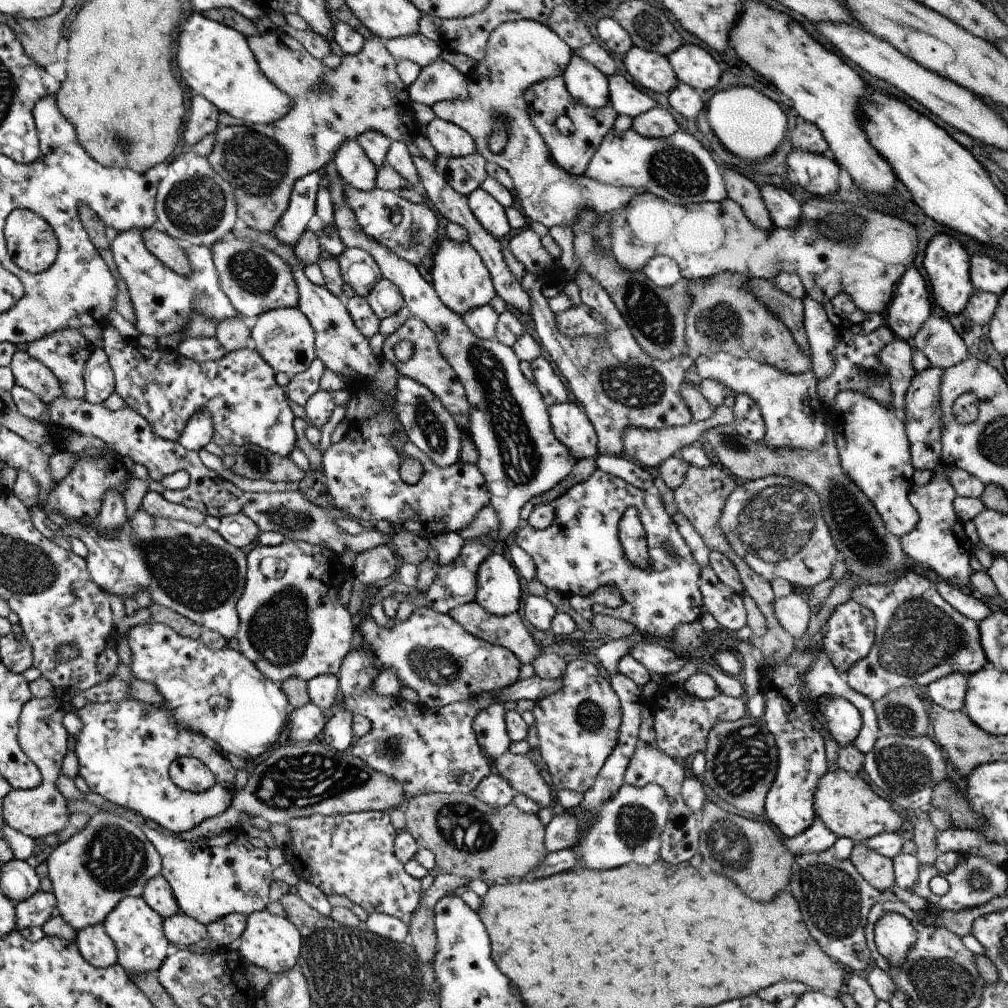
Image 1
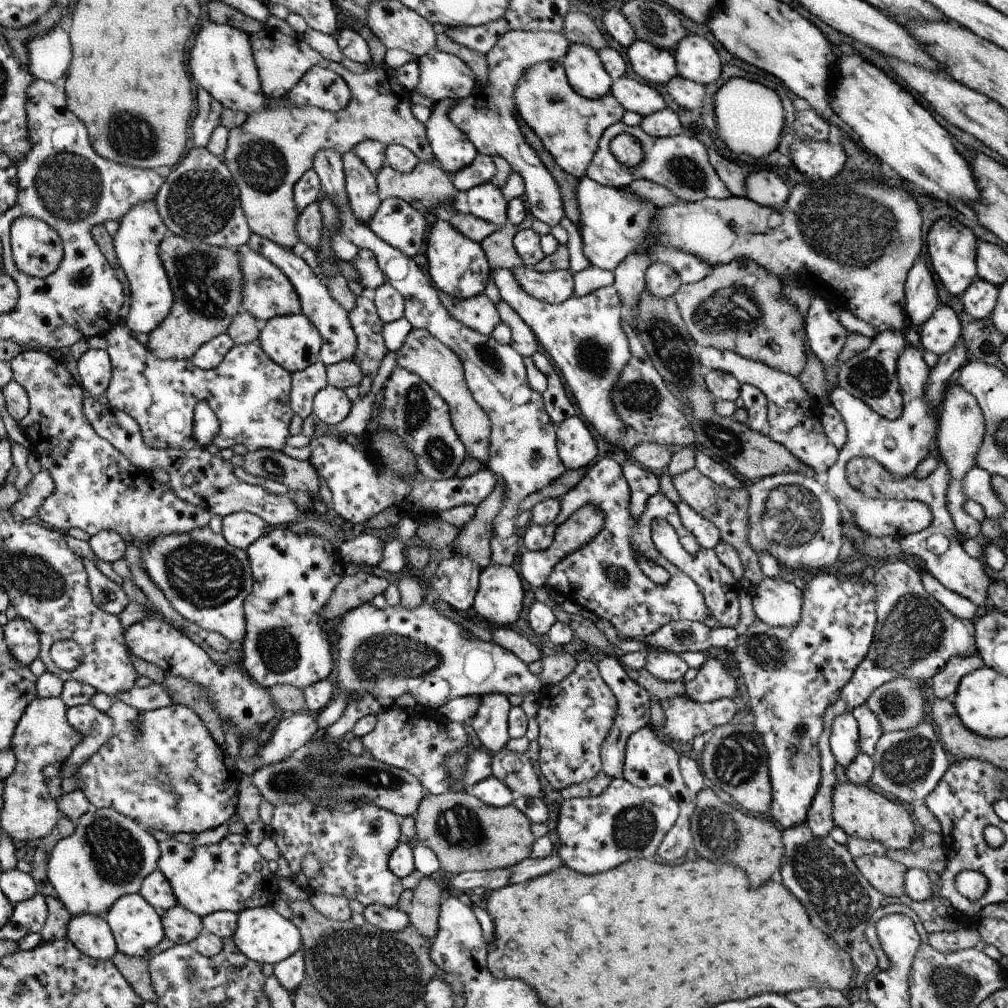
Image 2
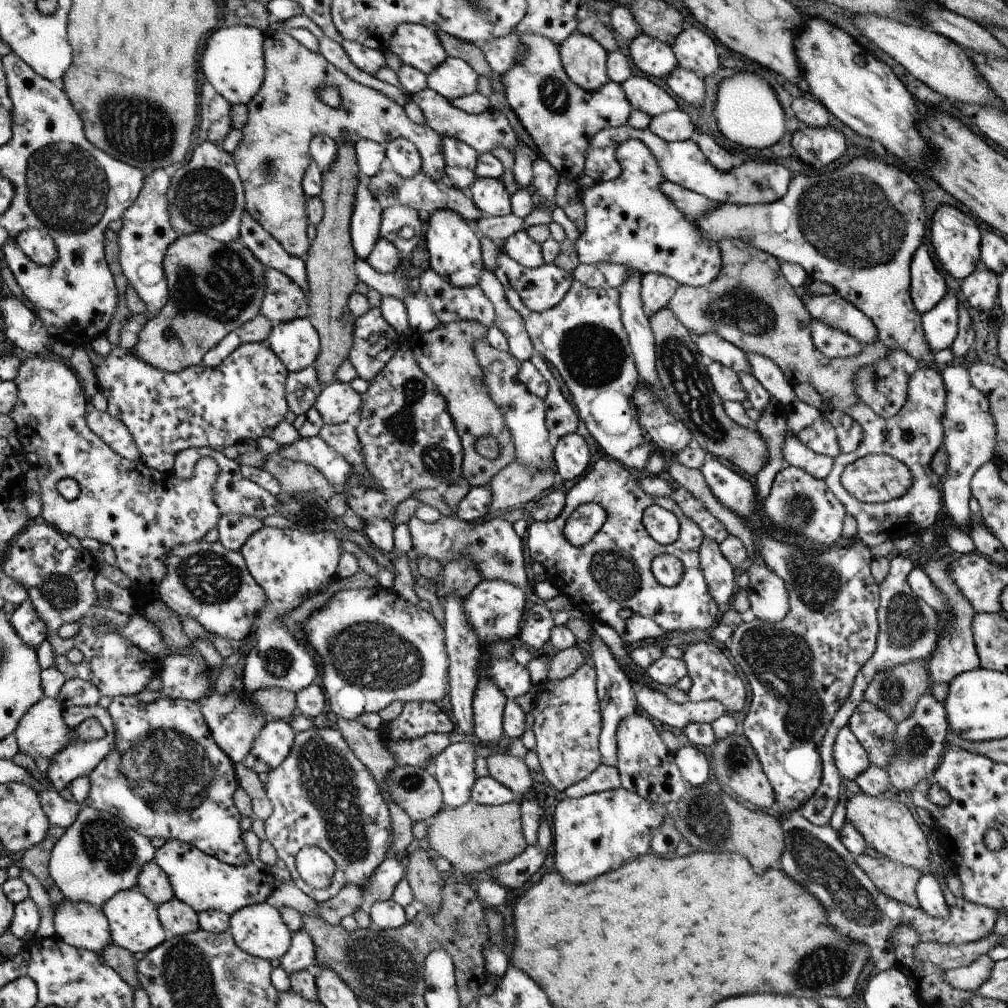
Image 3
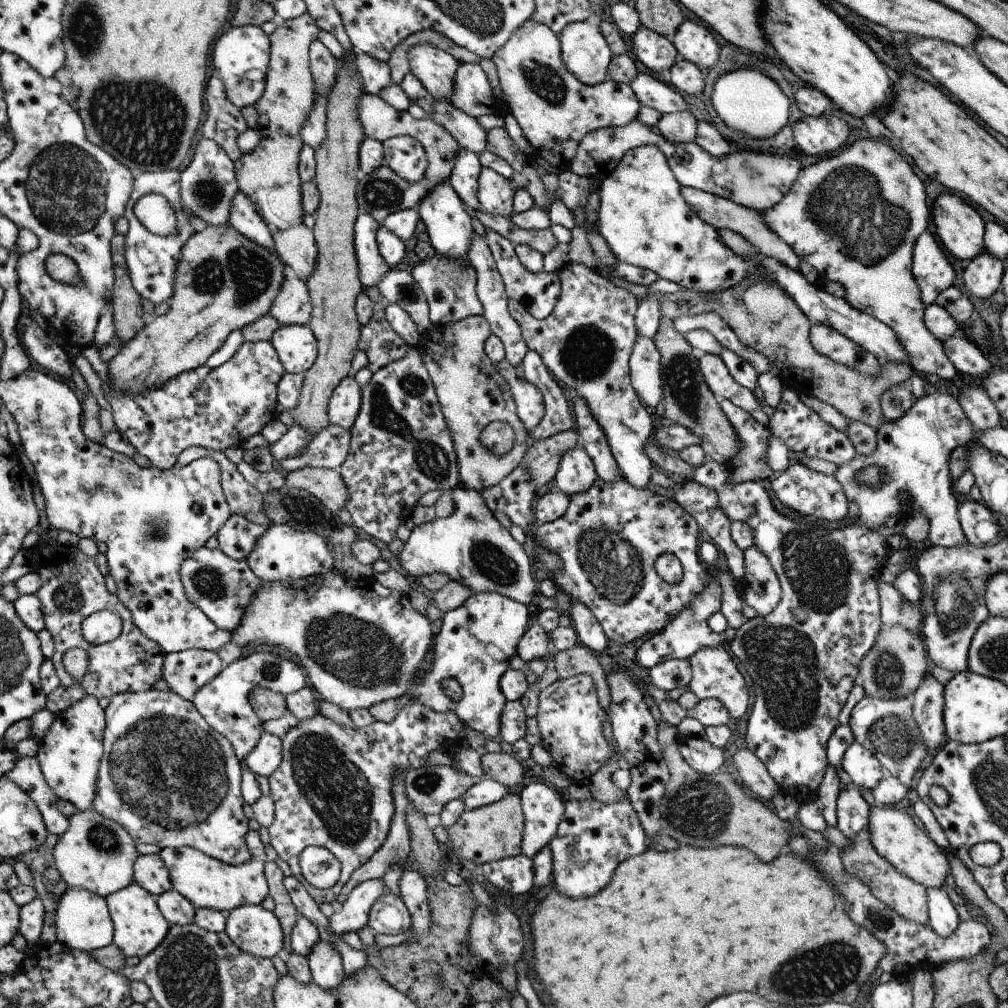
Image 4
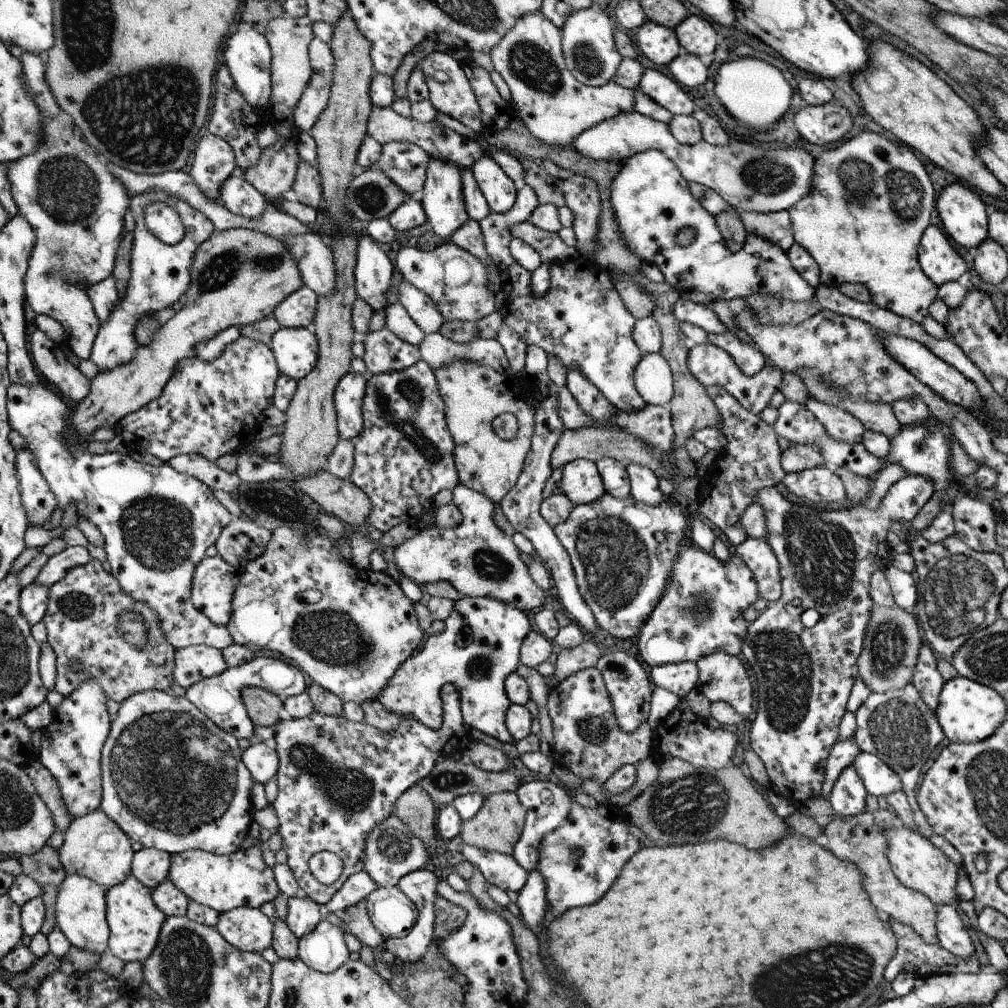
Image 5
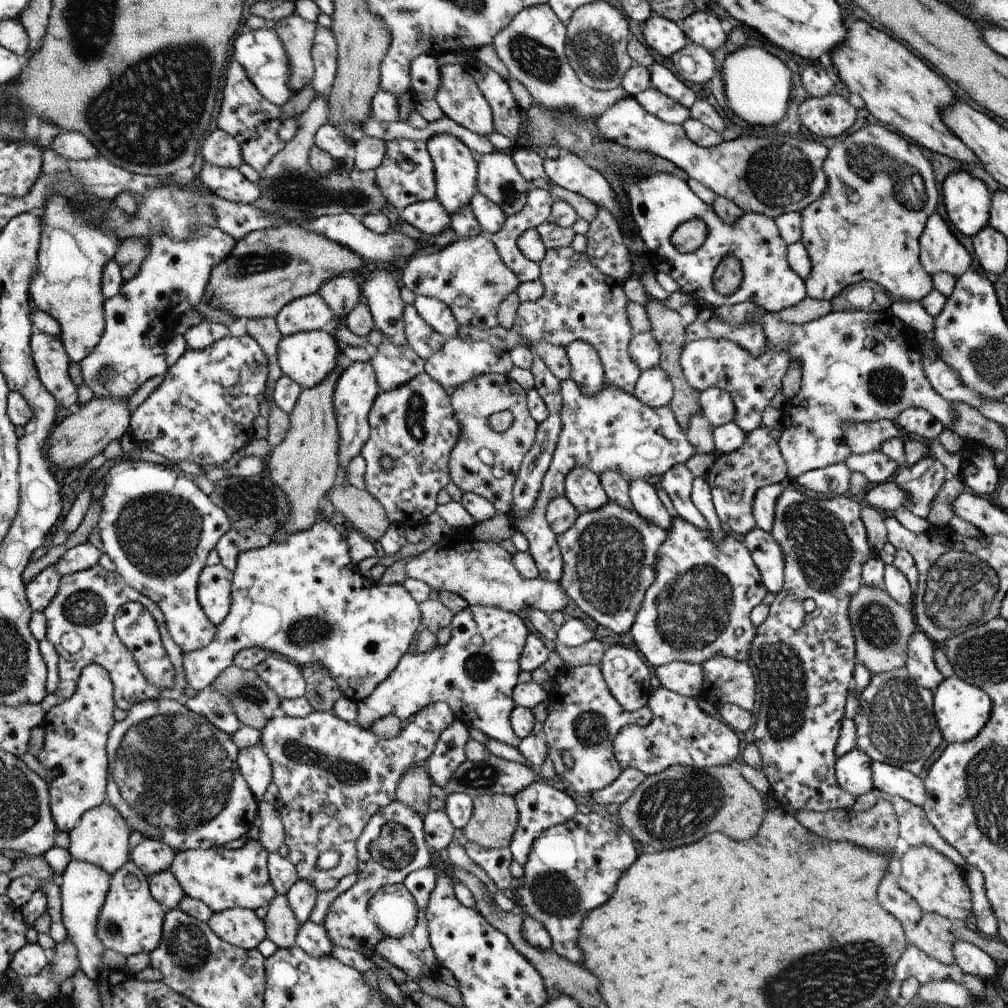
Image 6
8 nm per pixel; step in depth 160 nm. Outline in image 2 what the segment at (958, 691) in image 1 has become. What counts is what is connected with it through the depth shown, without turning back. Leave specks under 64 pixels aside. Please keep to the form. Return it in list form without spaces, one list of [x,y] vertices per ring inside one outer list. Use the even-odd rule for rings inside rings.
[[[976,652],[967,657],[949,657],[942,669],[929,681],[936,698],[952,699],[963,676],[984,667],[981,656]]]

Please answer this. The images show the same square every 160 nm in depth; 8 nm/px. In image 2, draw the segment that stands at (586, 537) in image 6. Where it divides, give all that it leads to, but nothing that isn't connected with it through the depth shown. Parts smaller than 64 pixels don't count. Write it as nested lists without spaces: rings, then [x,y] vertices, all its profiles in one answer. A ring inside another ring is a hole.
[[[602,458],[594,466],[587,469],[586,476],[561,499],[561,513],[557,520],[544,527],[528,525],[523,540],[528,551],[548,550],[554,541],[555,530],[564,524],[574,512],[578,512],[586,504],[594,504],[604,512],[604,526],[596,534],[596,538],[586,544],[584,548],[574,550],[566,558],[562,558],[550,572],[546,587],[560,594],[567,600],[576,602],[584,611],[596,614],[600,619],[610,621],[620,638],[626,640],[644,640],[673,621],[697,621],[704,623],[710,616],[704,596],[694,580],[666,561],[664,556],[656,550],[652,538],[652,520],[666,520],[676,532],[682,547],[692,557],[701,550],[688,532],[678,516],[677,506],[663,493],[650,496],[646,502],[644,514],[634,520],[630,514],[631,491],[624,478],[622,467],[612,458]],[[638,556],[644,556],[660,564],[668,574],[670,580],[664,585],[656,585],[638,566]]]

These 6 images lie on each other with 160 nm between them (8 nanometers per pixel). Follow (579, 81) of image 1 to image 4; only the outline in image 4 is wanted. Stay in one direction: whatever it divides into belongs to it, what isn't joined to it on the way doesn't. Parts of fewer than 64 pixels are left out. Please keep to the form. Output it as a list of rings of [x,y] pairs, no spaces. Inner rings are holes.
[[[588,21],[568,24],[559,34],[566,68],[587,85],[604,83],[609,76],[613,51],[599,26]]]

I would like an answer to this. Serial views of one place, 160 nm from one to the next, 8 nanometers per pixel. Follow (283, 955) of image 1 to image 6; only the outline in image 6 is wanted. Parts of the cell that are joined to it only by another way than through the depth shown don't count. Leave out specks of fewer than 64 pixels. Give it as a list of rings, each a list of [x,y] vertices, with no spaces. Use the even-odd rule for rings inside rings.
[[[226,909],[214,914],[208,923],[222,940],[241,949],[256,950],[268,938],[268,925],[253,909]]]

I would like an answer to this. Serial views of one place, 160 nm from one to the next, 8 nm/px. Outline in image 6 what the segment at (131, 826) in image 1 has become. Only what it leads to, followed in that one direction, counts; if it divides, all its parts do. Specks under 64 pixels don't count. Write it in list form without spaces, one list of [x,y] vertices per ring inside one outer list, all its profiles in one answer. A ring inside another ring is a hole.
[[[105,801],[96,808],[86,811],[86,816],[82,817],[82,824],[77,824],[69,832],[71,857],[76,860],[90,861],[92,864],[102,867],[105,871],[110,872],[111,876],[123,867],[127,860],[130,859],[130,848],[128,847],[128,837],[132,832],[130,824],[122,816],[122,812],[114,804]]]

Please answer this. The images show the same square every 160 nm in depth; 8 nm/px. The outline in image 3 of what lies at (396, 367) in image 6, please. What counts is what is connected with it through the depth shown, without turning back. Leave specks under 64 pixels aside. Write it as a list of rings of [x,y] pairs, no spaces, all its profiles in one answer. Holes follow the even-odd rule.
[[[371,308],[356,318],[354,348],[348,360],[357,376],[371,385],[371,380],[403,345],[403,336],[382,316],[379,308]]]

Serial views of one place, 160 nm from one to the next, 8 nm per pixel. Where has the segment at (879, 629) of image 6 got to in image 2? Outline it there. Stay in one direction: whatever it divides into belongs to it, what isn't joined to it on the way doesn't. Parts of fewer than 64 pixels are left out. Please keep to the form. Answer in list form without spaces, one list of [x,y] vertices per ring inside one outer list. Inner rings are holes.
[[[898,676],[872,692],[865,704],[878,718],[884,733],[914,729],[925,720],[922,685]]]

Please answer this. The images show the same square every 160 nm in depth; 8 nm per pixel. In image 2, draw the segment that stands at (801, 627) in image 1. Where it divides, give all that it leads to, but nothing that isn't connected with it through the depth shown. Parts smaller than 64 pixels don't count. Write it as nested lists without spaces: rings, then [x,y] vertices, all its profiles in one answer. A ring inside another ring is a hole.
[[[766,578],[751,587],[756,617],[769,627],[792,628],[800,622],[804,596],[787,578]]]

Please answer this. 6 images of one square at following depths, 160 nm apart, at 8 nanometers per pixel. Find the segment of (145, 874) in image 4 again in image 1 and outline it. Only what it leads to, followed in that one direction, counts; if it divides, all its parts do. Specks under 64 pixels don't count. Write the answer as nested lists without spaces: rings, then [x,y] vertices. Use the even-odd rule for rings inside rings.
[[[161,874],[146,884],[141,898],[162,918],[169,918],[181,912],[174,899],[172,888]]]

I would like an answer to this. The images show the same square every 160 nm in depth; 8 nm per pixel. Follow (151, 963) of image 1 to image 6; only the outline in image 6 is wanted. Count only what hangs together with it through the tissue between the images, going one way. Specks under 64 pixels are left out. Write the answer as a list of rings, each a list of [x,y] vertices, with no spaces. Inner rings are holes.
[[[130,858],[112,876],[105,904],[97,916],[98,938],[106,949],[111,948],[126,958],[138,953],[151,953],[161,944],[165,913],[163,906],[150,896],[142,868]]]

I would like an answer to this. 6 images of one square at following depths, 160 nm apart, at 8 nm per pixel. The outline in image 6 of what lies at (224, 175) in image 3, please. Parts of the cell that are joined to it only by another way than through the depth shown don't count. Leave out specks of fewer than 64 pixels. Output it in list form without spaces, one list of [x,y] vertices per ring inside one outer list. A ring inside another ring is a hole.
[[[216,129],[202,145],[204,162],[222,168],[240,168],[245,162],[243,148],[235,136]]]

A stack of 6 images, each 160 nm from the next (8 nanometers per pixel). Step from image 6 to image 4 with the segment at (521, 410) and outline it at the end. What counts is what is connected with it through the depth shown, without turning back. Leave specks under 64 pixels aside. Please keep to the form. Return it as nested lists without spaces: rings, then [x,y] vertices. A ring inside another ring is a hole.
[[[474,315],[450,326],[434,326],[419,336],[416,349],[423,354],[425,367],[436,386],[446,424],[458,454],[462,486],[481,493],[513,474],[529,450],[529,434],[523,420],[517,415],[509,382],[499,372],[496,364],[485,353],[485,343],[492,334],[489,321],[482,315]],[[494,421],[504,421],[515,430],[513,447],[503,455],[497,455],[483,447],[482,432]]]

